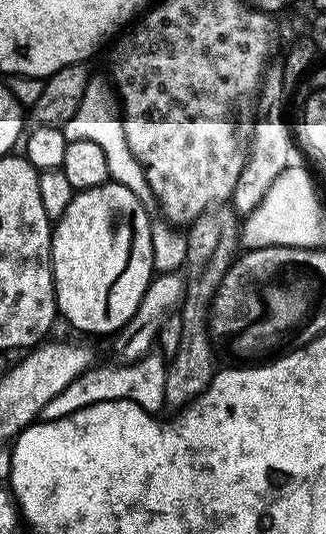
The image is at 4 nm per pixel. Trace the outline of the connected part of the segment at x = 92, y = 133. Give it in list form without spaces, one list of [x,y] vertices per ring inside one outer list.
[[[97,77],[90,78],[87,93],[83,93],[83,101],[79,105],[75,117],[71,117],[71,121],[67,121],[63,125],[65,138],[68,140],[86,139],[99,145],[107,159],[109,179],[127,189],[131,189],[131,193],[135,193],[135,197],[140,203],[152,204],[154,202],[153,190],[139,165],[139,161],[133,156],[127,145],[124,122],[119,118],[118,112],[117,115],[113,112],[114,96],[110,95],[105,92],[104,85],[97,80]]]

